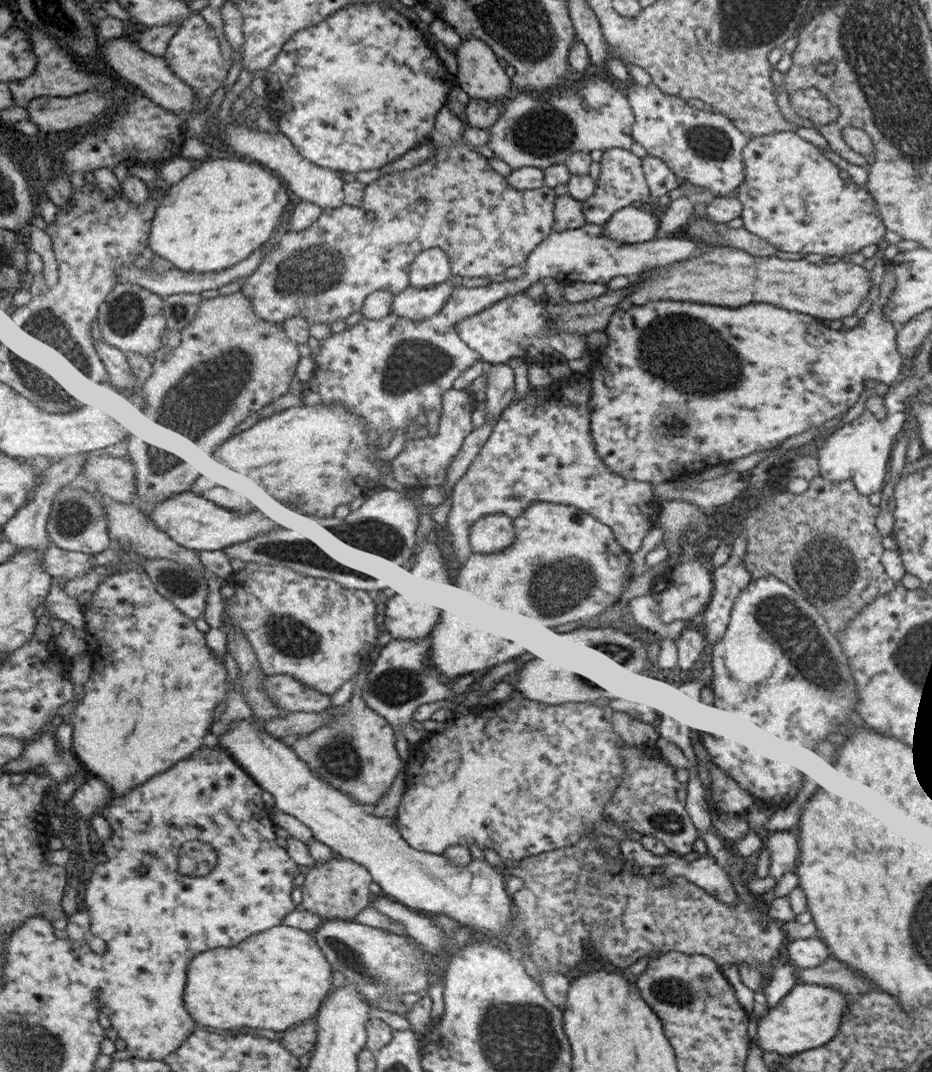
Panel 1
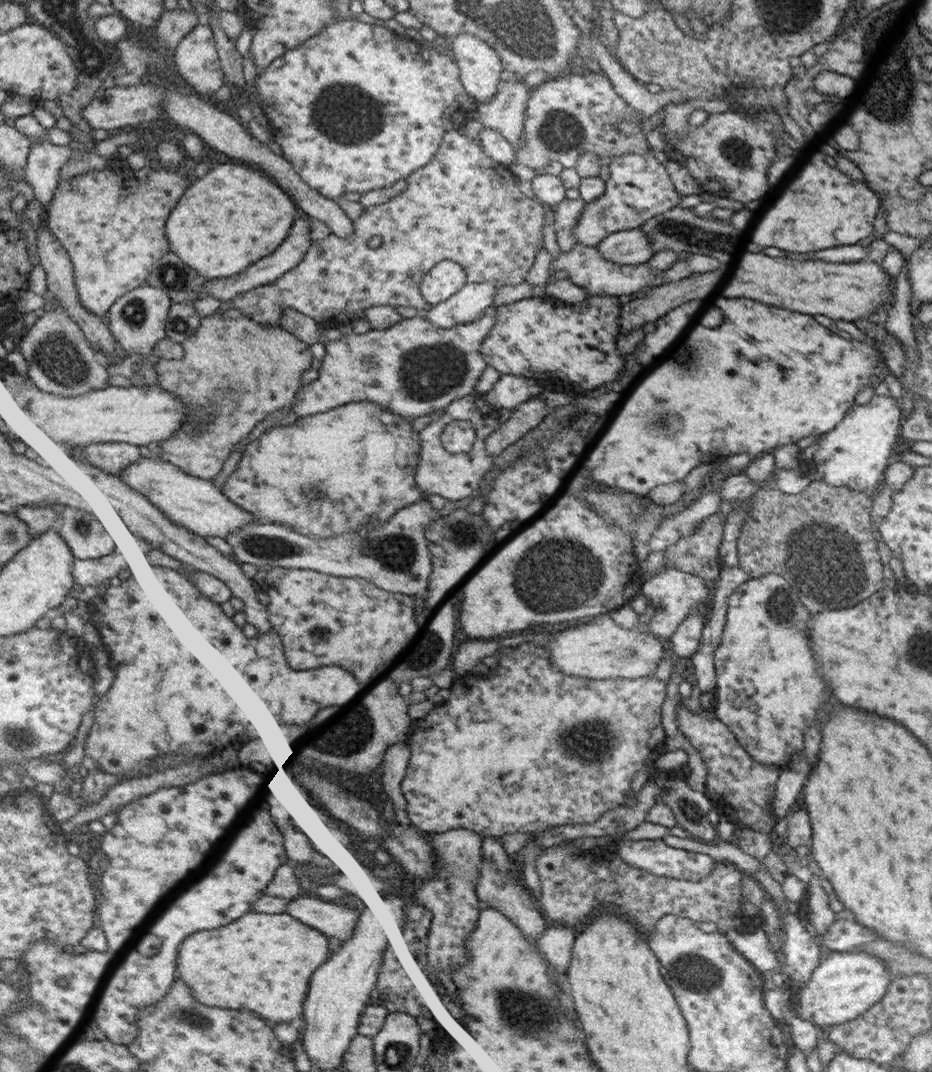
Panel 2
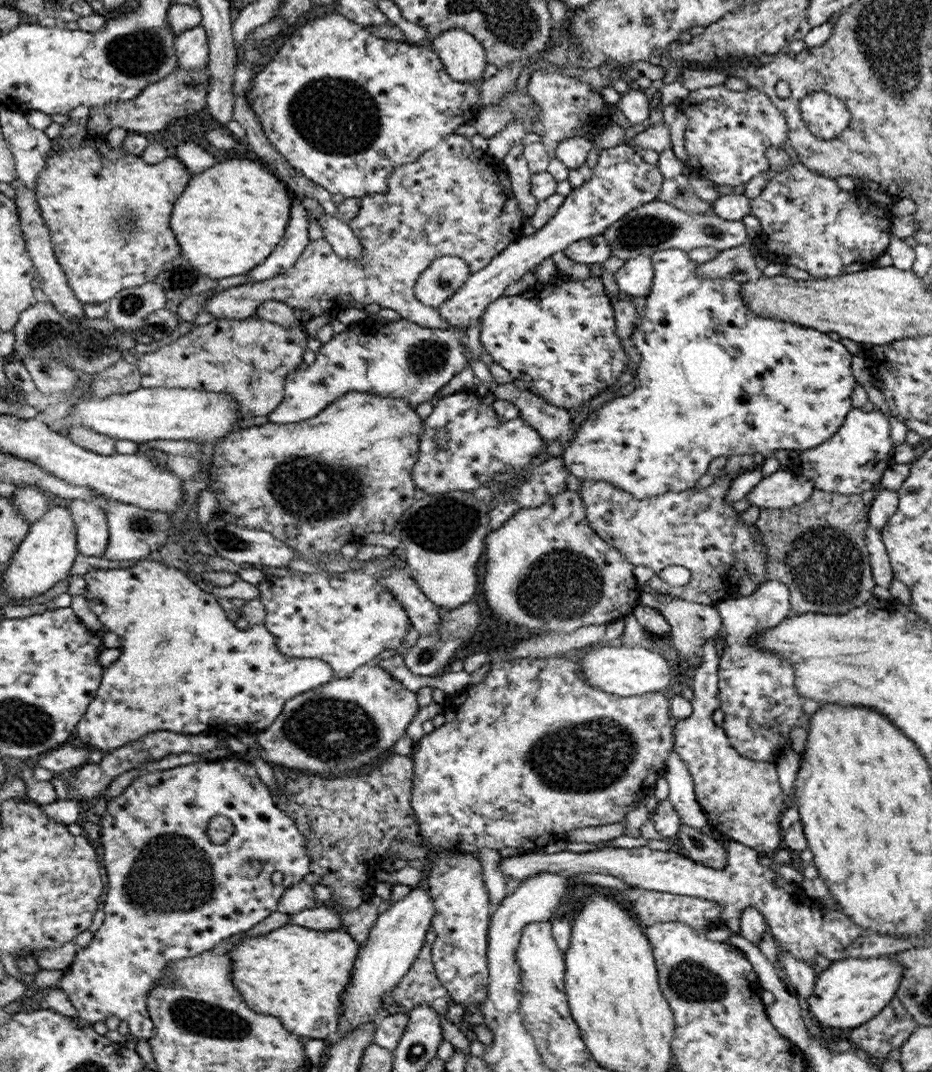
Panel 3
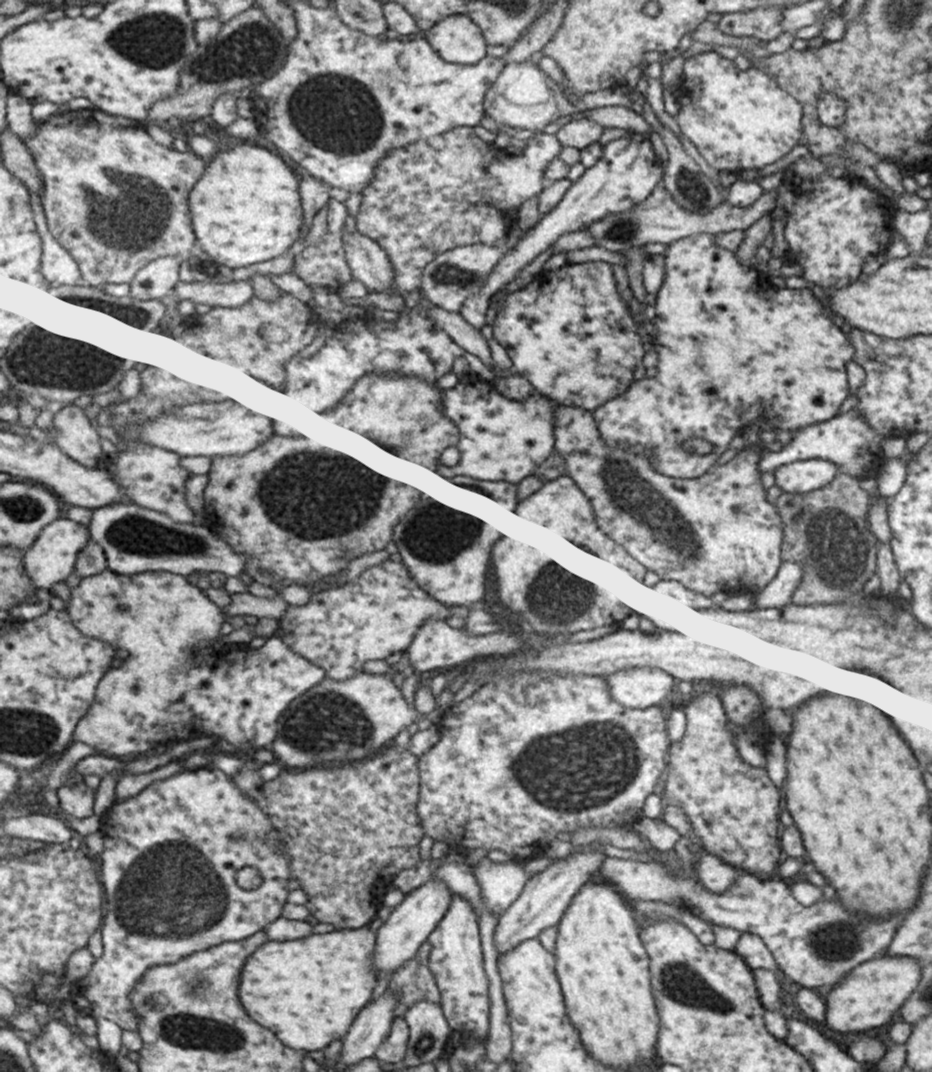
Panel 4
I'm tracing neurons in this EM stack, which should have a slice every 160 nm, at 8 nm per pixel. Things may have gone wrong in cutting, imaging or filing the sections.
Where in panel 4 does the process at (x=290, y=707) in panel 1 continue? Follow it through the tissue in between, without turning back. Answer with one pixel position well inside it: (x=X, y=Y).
(x=181, y=682)

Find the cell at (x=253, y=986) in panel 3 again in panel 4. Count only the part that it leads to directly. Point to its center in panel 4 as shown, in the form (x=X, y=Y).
(x=310, y=990)

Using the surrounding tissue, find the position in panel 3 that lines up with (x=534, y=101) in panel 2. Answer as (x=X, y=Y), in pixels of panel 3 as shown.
(x=521, y=101)

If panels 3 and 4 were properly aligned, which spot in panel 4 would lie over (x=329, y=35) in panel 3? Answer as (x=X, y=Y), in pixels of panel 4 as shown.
(x=330, y=33)

